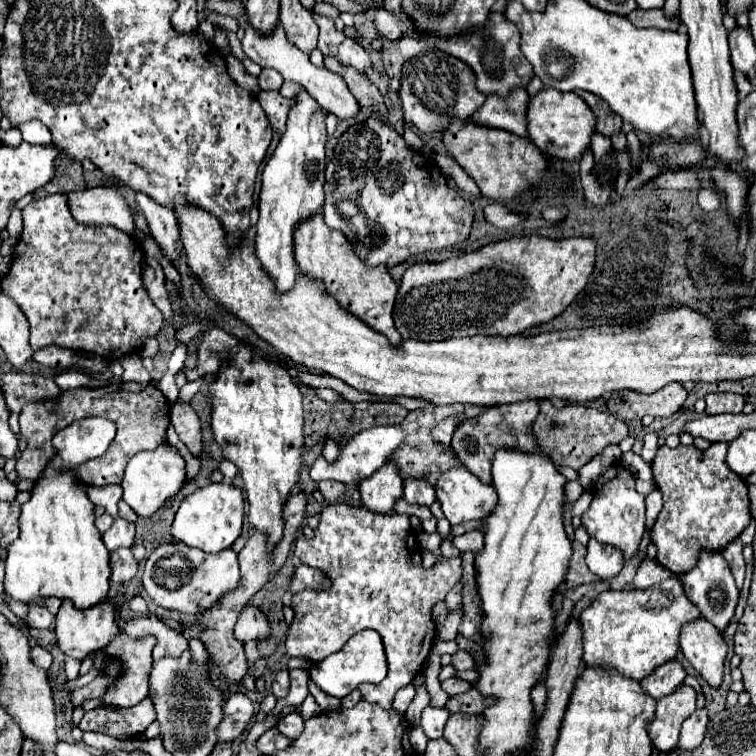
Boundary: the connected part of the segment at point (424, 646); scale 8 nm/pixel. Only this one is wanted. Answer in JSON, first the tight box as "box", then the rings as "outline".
{"box":[286,502,462,710],"outline":[[[344,502],[330,504],[322,510],[318,528],[314,530],[314,538],[306,540],[302,534],[296,538],[294,544],[294,556],[312,566],[322,570],[328,580],[330,588],[326,590],[302,590],[292,596],[292,610],[294,610],[294,620],[288,630],[286,638],[286,652],[288,656],[296,658],[306,658],[314,664],[322,662],[326,656],[338,652],[350,636],[370,628],[376,630],[384,642],[386,656],[388,656],[388,676],[380,684],[362,684],[358,686],[358,692],[362,694],[362,700],[374,702],[382,706],[384,710],[392,708],[394,694],[408,686],[422,664],[426,662],[432,642],[436,636],[436,624],[432,620],[432,608],[446,598],[450,588],[460,580],[462,576],[462,566],[460,558],[450,558],[450,560],[440,560],[436,562],[434,568],[424,570],[422,568],[422,550],[416,542],[416,534],[410,526],[410,516],[408,514],[374,514],[366,508],[352,508]]]}

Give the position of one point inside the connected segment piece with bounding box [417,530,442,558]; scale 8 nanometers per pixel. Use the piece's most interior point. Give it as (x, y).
(427, 541)

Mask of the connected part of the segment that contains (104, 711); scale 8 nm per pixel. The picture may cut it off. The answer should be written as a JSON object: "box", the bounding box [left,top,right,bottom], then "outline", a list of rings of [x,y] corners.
{"box":[78,698,156,738],"outline":[[[144,698],[140,704],[132,708],[94,708],[88,710],[78,724],[82,732],[102,732],[114,738],[136,738],[142,736],[142,732],[156,720],[156,712],[148,698]]]}

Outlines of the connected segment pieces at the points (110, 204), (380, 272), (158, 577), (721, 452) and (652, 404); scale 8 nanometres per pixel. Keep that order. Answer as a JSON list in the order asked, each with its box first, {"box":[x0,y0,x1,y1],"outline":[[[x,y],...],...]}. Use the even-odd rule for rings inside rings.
[{"box":[68,186,136,234],"outline":[[[106,186],[68,192],[68,206],[72,216],[82,224],[116,226],[126,234],[136,234],[136,226],[124,198]]]},{"box":[294,214,402,344],"outline":[[[314,214],[314,218],[308,218],[306,222],[302,222],[302,226],[298,226],[298,230],[294,230],[294,258],[302,272],[314,278],[322,278],[326,290],[338,300],[342,308],[352,312],[376,332],[388,336],[392,344],[402,342],[402,336],[394,328],[392,320],[392,308],[398,286],[388,274],[388,268],[366,268],[366,264],[354,254],[354,248],[350,246],[348,238],[338,230],[330,230],[322,214]]]},{"box":[142,544,240,616],"outline":[[[164,544],[156,548],[150,558],[146,560],[142,582],[148,592],[148,596],[166,610],[178,610],[190,616],[198,616],[200,612],[212,608],[226,592],[236,590],[240,580],[238,574],[238,558],[232,548],[222,550],[218,554],[206,554],[202,550],[190,548],[186,544]],[[176,552],[176,556],[174,556]],[[182,556],[186,562],[186,570],[174,570],[170,558]]]},{"box":[650,442,752,574],"outline":[[[714,442],[714,444],[710,444],[708,450],[698,450],[696,446],[682,446],[682,444],[676,448],[662,446],[662,448],[658,448],[658,452],[650,464],[654,482],[656,482],[658,490],[662,492],[662,500],[664,500],[664,508],[658,514],[658,520],[650,530],[650,540],[658,550],[656,560],[674,574],[684,574],[684,572],[692,570],[700,550],[704,550],[704,548],[716,550],[716,552],[724,550],[724,546],[728,542],[732,542],[736,536],[740,536],[742,530],[752,520],[750,502],[748,502],[748,486],[746,486],[744,478],[734,474],[726,464],[728,446],[730,446],[728,442]]]},{"box":[606,384,686,420],"outline":[[[670,384],[654,394],[638,394],[634,390],[618,390],[612,394],[612,398],[606,402],[608,412],[622,420],[634,420],[642,418],[646,414],[650,416],[662,416],[668,418],[674,412],[682,408],[686,400],[686,390],[682,384]]]}]

